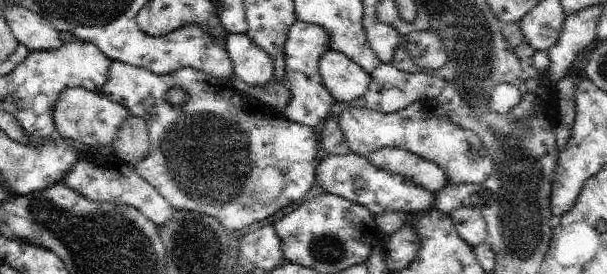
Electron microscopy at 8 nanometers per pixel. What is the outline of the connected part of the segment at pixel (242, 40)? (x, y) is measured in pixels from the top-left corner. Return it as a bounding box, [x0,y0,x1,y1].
[224,34,274,86]

